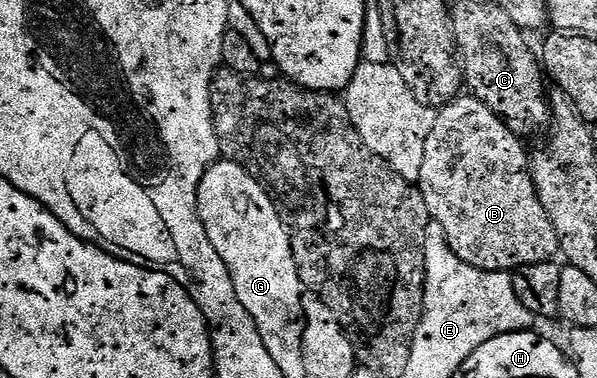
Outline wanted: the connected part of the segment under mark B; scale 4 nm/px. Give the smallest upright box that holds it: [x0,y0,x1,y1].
[418,94,560,272]

